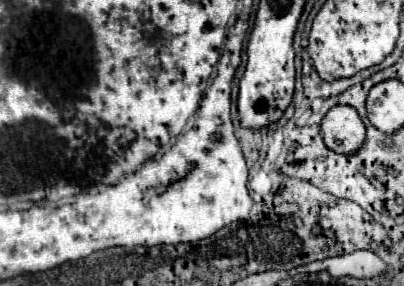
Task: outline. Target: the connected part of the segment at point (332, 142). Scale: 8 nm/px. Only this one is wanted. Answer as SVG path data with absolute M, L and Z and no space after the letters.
M335 105L321 121L321 135L333 151L353 153L365 141L365 125L351 105Z

